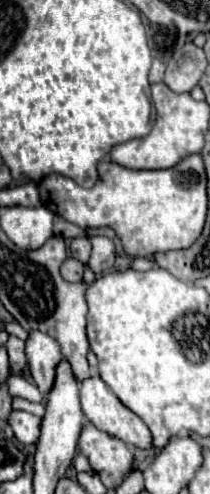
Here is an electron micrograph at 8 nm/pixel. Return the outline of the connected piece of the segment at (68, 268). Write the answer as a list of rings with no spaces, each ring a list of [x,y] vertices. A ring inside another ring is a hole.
[[[69,257],[63,265],[61,265],[61,277],[65,281],[71,281],[71,283],[79,283],[81,277],[83,277],[83,271],[85,271],[85,265],[73,257]]]

